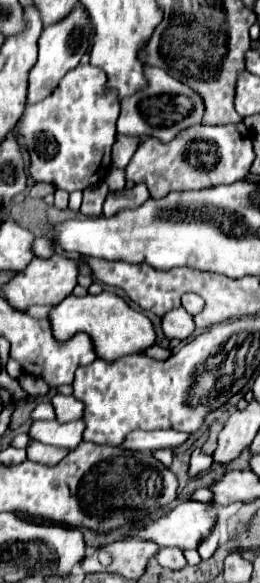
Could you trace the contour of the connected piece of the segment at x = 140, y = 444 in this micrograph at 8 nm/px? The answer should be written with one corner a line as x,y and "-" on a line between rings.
134,431
124,441
126,449
132,451
156,451
156,449
176,449
184,441
184,433
180,431

